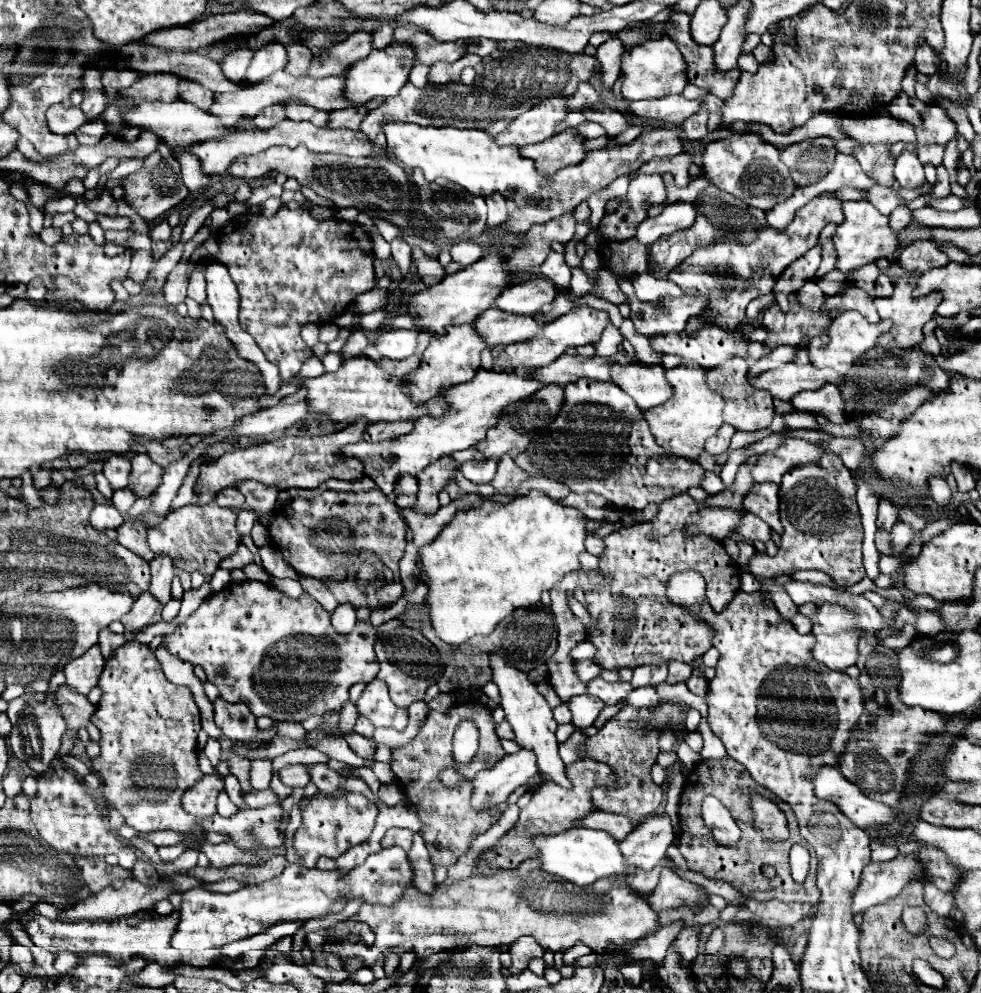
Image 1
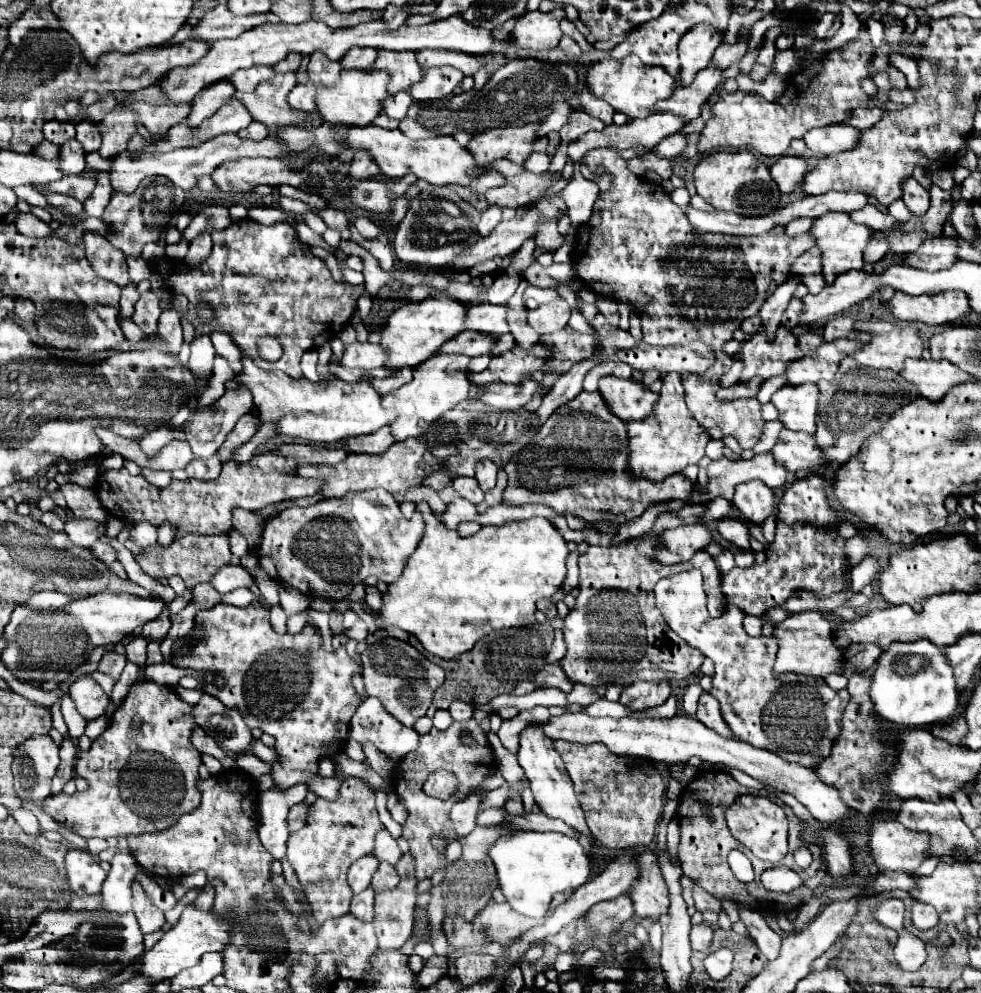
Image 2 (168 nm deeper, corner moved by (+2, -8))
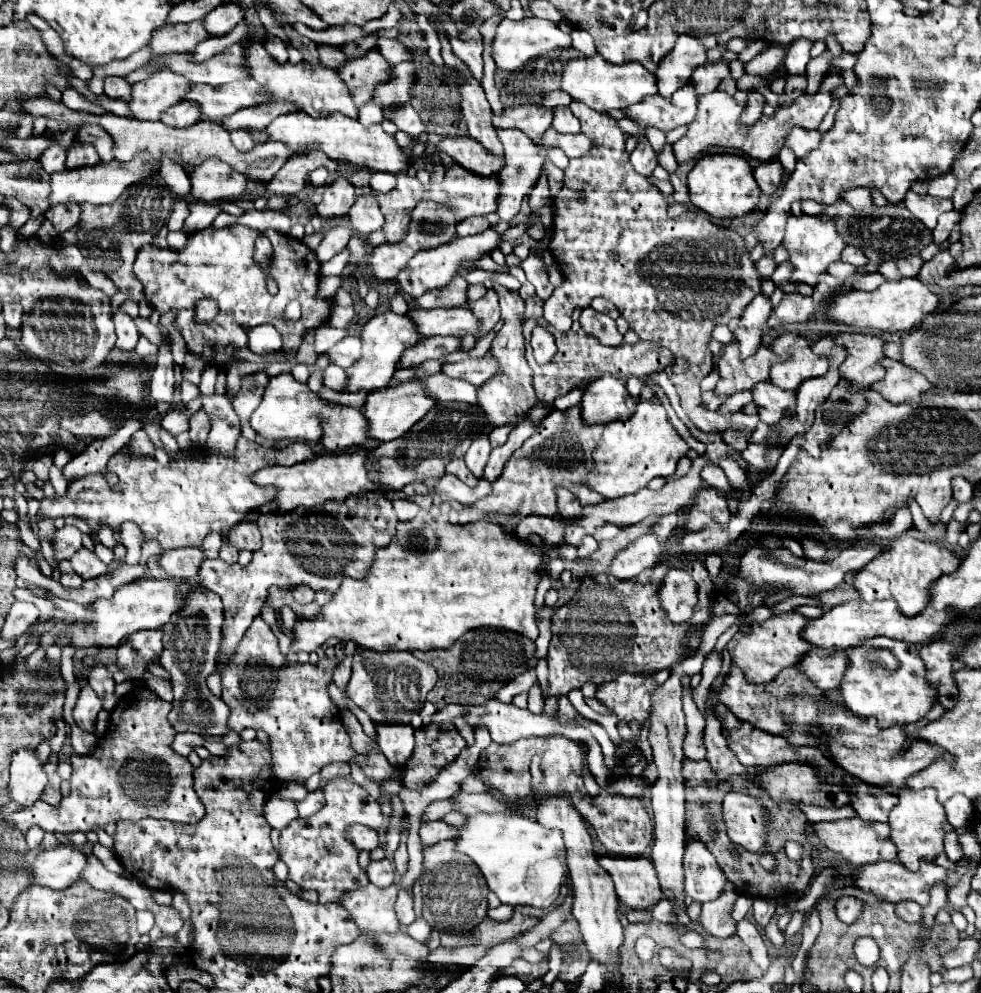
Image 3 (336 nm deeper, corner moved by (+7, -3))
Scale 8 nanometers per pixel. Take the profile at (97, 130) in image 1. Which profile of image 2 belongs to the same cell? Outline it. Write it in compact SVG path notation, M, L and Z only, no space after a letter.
M70 139L64 145L60 145L58 161L60 161L60 169L64 175L76 175L86 169L84 151L76 139Z

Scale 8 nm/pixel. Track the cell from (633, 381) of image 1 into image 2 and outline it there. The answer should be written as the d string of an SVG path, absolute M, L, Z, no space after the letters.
M602 377L598 383L598 393L602 395L606 407L610 407L610 413L624 421L644 419L658 399L658 395L648 391L642 383L618 377Z

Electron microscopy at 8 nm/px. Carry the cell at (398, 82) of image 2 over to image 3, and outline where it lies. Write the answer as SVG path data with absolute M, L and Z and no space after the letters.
M371 48L361 58L349 60L341 66L339 74L347 82L357 106L363 106L365 102L373 100L377 86L393 80L391 68L393 66L379 54L379 50Z

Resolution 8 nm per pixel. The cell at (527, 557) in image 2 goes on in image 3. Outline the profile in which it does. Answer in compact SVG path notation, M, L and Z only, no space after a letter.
M477 520L477 522L471 522L471 524L463 524L463 526L455 526L455 524L447 524L447 526L431 526L427 522L423 522L423 530L415 530L415 528L407 528L405 534L399 534L403 536L403 540L395 540L393 544L389 544L385 550L379 550L375 555L375 562L373 562L373 568L369 572L367 578L363 580L343 580L341 584L341 590L335 592L333 600L329 604L325 604L321 608L321 614L317 618L311 618L311 620L305 620L305 618L299 618L299 624L295 626L295 640L293 640L293 648L295 650L305 650L305 652L313 652L317 650L323 642L327 642L331 636L337 638L337 640L355 640L355 644L359 648L371 648L371 650L435 650L435 648L449 648L453 646L465 632L473 630L473 628L479 628L479 626L493 626L493 628L505 628L505 630L513 630L513 632L519 632L519 634L525 634L529 636L531 640L537 638L539 630L537 630L537 622L535 622L535 590L537 590L537 584L541 580L541 572L539 572L539 566L545 562L545 546L537 546L533 542L521 542L515 538L515 534L507 534L499 524L493 524L489 520Z

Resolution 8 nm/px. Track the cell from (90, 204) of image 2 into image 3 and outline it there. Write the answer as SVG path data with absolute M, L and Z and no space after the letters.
M57 204L47 212L47 218L53 222L57 232L65 232L71 226L75 226L79 216L81 216L81 204L65 204L65 206Z

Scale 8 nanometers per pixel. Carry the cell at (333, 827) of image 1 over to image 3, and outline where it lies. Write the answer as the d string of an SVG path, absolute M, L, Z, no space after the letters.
M335 778L323 786L325 806L309 816L293 820L285 830L281 830L279 838L279 856L289 868L289 878L303 890L315 890L319 894L319 902L339 902L347 892L367 886L367 874L357 864L359 850L349 840L347 828L351 824L360 823L379 830L383 826L383 814L379 802L373 800L365 788L361 788L353 778Z

